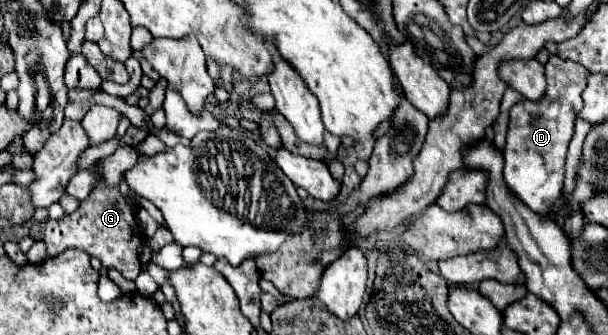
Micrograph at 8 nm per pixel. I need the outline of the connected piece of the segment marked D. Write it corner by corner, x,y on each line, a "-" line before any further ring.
557,54
549,56
545,64
547,74
547,96
539,102
523,100
511,108
507,144
503,150
505,170
503,178
507,188
533,212
547,214
561,198
563,174
565,174
565,154
569,140
573,136
573,124
577,110
583,108
581,92
587,86
585,68
571,60
563,60

